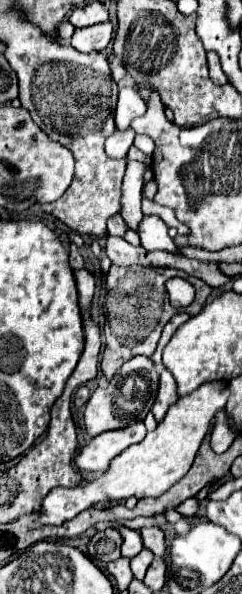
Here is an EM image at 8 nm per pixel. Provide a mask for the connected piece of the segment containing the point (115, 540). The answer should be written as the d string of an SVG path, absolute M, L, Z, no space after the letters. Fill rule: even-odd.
M109 527L93 535L89 543L89 557L97 563L109 563L121 557L121 533L117 527Z

